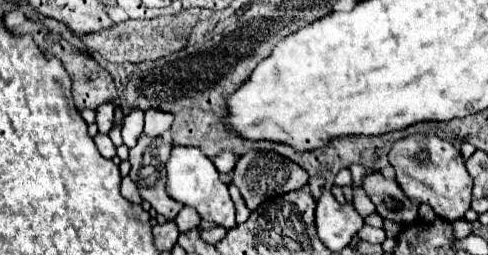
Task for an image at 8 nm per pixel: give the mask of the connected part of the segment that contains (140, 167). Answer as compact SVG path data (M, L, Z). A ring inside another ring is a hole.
M140 137L136 147L130 149L130 179L136 183L140 197L144 201L148 201L160 215L164 215L166 219L174 219L178 215L178 211L184 207L182 203L174 201L172 197L168 197L166 193L166 159L170 155L170 145L164 145L160 139L150 139L150 137Z

